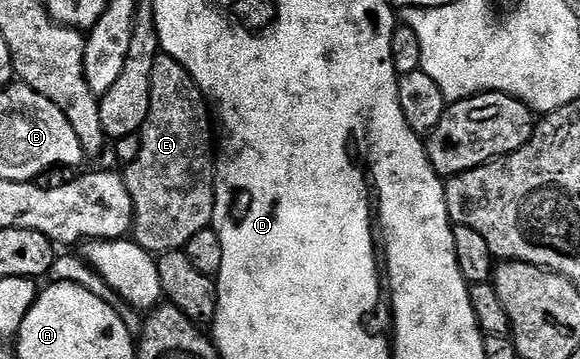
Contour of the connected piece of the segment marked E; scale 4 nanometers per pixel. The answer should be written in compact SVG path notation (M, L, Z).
M158 56L155 60L155 68L151 68L151 108L147 112L147 120L140 132L139 156L135 156L135 160L128 163L123 170L125 187L131 196L131 204L133 205L132 241L154 256L166 254L169 250L184 250L187 240L191 240L191 236L196 236L199 232L210 229L213 209L215 208L215 134L213 138L213 126L215 130L215 122L211 117L211 107L206 102L201 89L195 84L195 80L187 72L187 68L183 68L183 64L179 64L171 57Z

